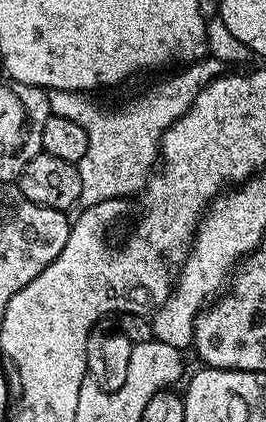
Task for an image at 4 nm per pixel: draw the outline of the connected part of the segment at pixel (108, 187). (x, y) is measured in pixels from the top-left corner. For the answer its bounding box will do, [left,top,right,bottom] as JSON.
[46,56,224,209]

